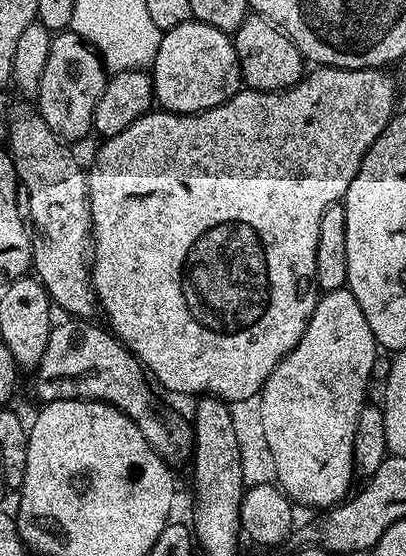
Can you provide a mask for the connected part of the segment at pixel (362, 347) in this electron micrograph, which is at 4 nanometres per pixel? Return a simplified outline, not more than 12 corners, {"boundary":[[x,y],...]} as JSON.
{"boundary":[[345,287],[315,301],[259,424],[296,505],[348,499],[377,345]]}

